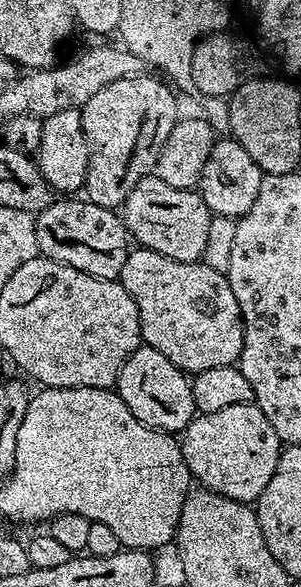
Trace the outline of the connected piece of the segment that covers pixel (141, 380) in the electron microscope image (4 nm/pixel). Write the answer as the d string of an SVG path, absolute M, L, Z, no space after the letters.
M145 343L132 351L119 371L116 392L120 399L124 399L128 411L140 419L140 423L161 429L163 433L181 434L196 416L191 378L180 367L176 367L168 355L160 355L160 351Z

